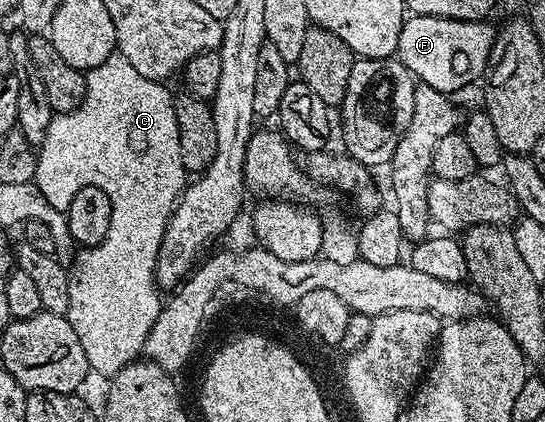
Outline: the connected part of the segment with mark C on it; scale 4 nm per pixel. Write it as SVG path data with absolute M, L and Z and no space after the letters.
M118 53L112 54L107 60L102 61L101 65L97 65L91 71L86 72L87 88L85 89L85 97L81 101L81 105L72 111L61 111L51 116L51 124L49 125L49 133L45 133L45 141L38 144L35 160L37 161L37 169L35 170L35 183L37 189L41 191L41 196L45 197L54 209L66 212L69 205L73 201L73 197L77 197L77 193L81 193L81 189L86 187L96 187L101 189L109 197L109 205L111 206L111 220L109 221L109 233L105 233L105 237L96 247L88 247L78 252L77 258L69 268L69 305L67 306L67 319L73 325L73 333L77 333L77 341L81 341L81 349L85 349L85 357L87 358L87 366L92 372L95 371L104 377L110 377L117 374L125 365L136 362L140 358L145 341L149 337L149 331L153 329L153 325L159 316L159 308L161 306L160 292L157 290L155 282L155 262L157 261L157 253L159 246L163 240L163 234L167 228L167 222L171 219L171 213L175 209L176 202L181 192L186 188L189 182L189 172L181 165L181 137L179 136L179 126L177 125L177 113L175 112L175 99L171 91L158 79L146 79L141 77L141 73L137 73L137 69L133 69L133 65L129 65L129 61L123 55Z

